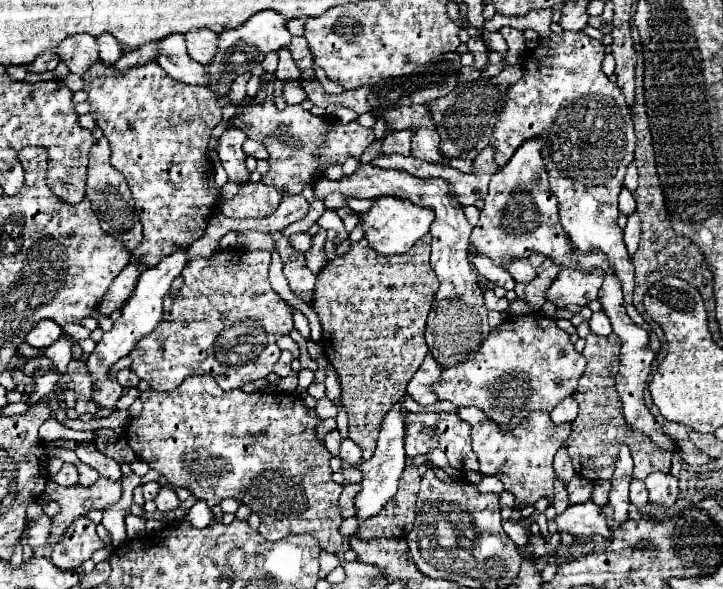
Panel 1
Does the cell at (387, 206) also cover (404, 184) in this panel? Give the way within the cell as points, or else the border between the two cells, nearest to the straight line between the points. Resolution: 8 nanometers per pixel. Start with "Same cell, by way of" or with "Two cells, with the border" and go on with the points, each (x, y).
Two cells, with the border (373, 200), (376, 197), (393, 195), (394, 197), (400, 197), (400, 199), (407, 199), (414, 203), (414, 205), (431, 209), (433, 212)

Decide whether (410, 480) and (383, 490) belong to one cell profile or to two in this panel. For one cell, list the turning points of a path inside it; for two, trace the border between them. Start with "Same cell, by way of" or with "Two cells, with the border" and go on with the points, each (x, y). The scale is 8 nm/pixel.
Two cells, with the border (359, 522), (364, 522), (366, 519), (380, 514), (380, 511), (383, 511), (384, 505), (393, 500), (393, 496), (399, 487), (399, 480), (406, 467)

